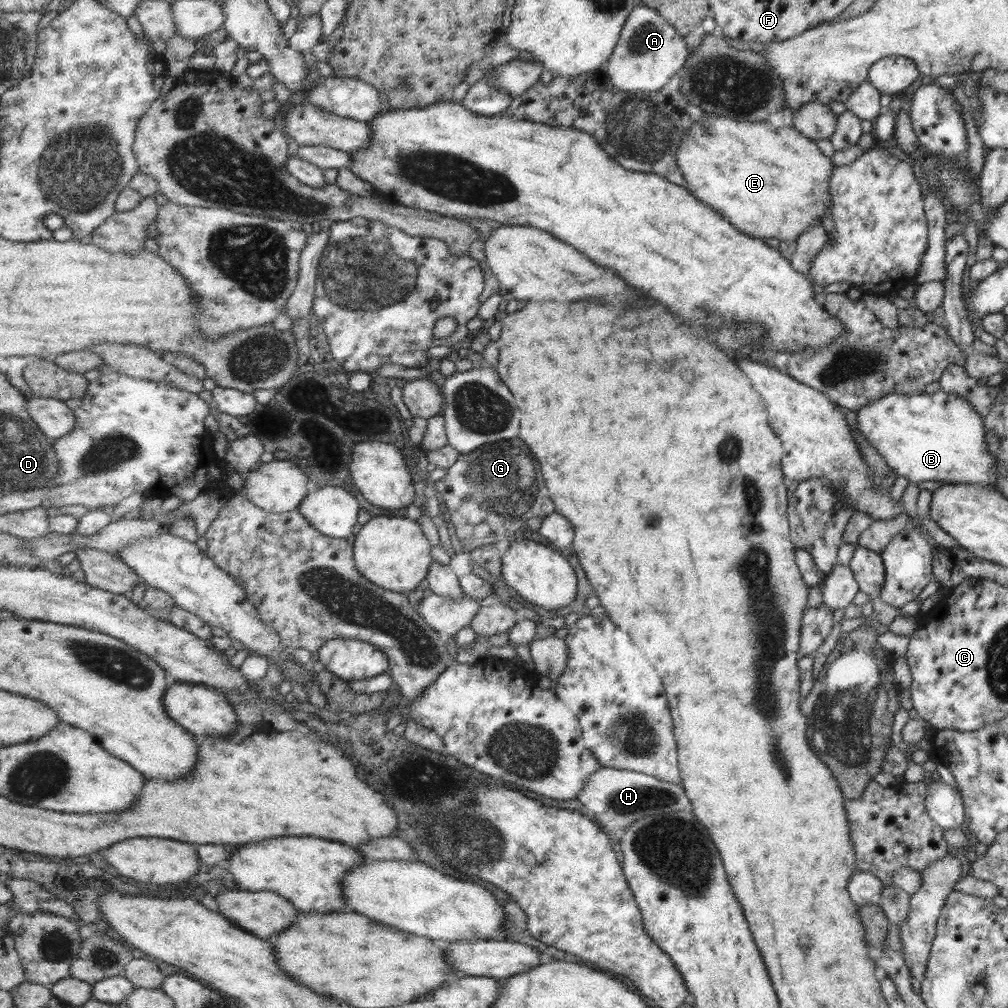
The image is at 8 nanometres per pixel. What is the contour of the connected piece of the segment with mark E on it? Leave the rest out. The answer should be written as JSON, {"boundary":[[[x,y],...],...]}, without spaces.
{"boundary":[[[707,116],[697,122],[685,136],[677,155],[678,165],[687,179],[687,189],[726,218],[736,229],[756,239],[776,238],[789,243],[803,230],[820,222],[829,208],[829,179],[833,164],[816,148],[814,140],[793,127],[772,127],[766,120],[747,122],[729,116]]]}

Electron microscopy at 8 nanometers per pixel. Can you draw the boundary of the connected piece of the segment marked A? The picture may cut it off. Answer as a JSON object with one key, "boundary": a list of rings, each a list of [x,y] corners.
{"boundary":[[[640,5],[627,19],[619,44],[614,48],[614,54],[603,74],[608,75],[619,90],[657,92],[686,67],[687,60],[691,58],[690,52],[686,37],[683,37],[659,10]]]}

